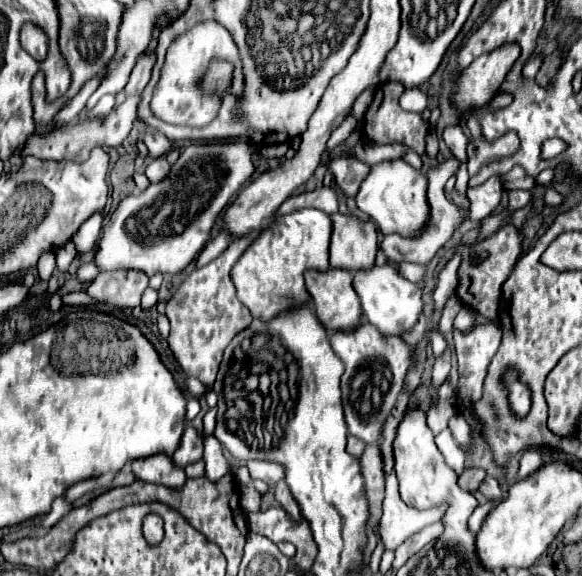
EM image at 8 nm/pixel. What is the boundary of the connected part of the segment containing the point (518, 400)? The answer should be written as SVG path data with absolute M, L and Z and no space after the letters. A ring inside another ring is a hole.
M509 370L503 376L504 384L508 390L508 400L511 410L517 418L525 418L531 408L531 396L529 390L519 382L517 377L511 377Z

